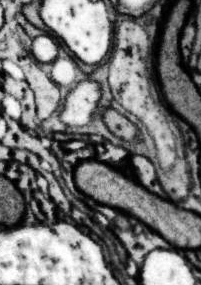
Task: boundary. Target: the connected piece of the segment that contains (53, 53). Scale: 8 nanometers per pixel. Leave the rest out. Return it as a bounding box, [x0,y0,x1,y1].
[32,35,58,63]

